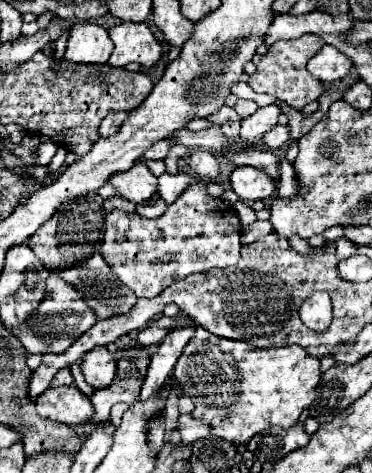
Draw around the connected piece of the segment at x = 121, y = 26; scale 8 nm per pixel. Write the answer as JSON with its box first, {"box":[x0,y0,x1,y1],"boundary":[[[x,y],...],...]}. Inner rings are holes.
{"box":[108,21,164,67],"boundary":[[[122,21],[112,25],[108,33],[114,41],[114,51],[108,59],[112,67],[124,67],[130,61],[136,61],[144,67],[152,67],[164,55],[162,43],[156,43],[146,23]]]}

